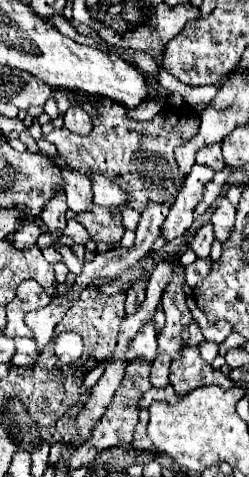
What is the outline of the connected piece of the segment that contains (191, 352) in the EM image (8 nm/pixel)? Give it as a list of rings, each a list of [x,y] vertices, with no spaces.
[[[184,346],[174,356],[170,366],[170,384],[180,396],[208,384],[218,384],[222,388],[232,386],[228,376],[224,376],[220,370],[214,370],[206,360],[202,360],[198,346]]]

